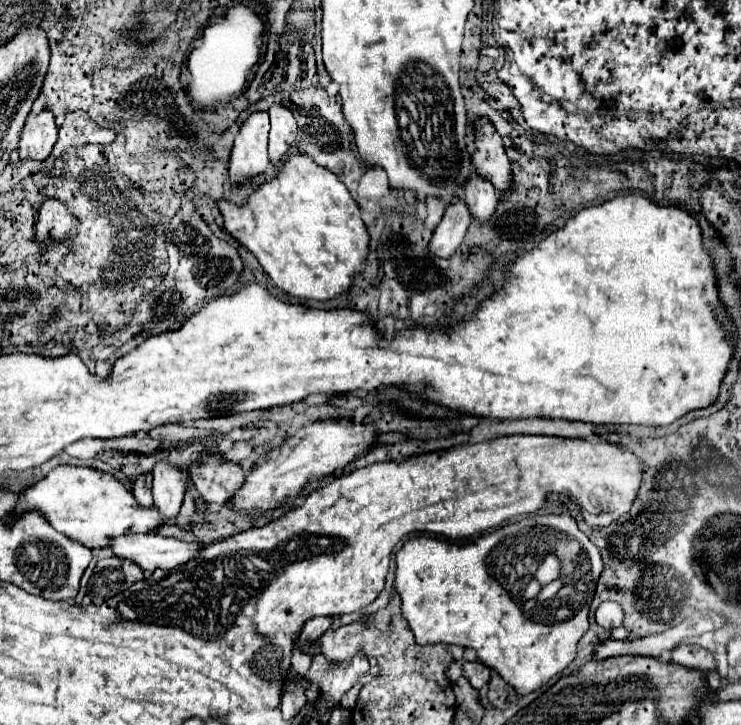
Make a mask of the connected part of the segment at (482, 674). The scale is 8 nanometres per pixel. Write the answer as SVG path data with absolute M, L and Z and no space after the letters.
M465 661L463 663L463 677L475 687L481 689L489 683L489 667L485 667L479 661Z

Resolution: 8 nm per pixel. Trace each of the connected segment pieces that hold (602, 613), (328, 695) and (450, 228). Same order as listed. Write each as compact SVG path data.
M613 601L601 603L599 609L597 609L597 613L595 613L595 619L597 619L597 623L599 623L603 629L621 627L621 623L623 623L621 605L617 605L617 603L613 603Z
M317 653L305 677L309 679L309 683L319 687L321 695L329 705L337 707L339 699L353 687L353 683L365 671L369 671L369 663L363 653L357 653L351 661L343 661L343 663L329 663L325 655Z
M457 199L457 203L451 203L447 207L441 223L435 229L435 235L429 243L429 251L443 259L451 257L453 251L461 245L471 219L473 217L463 199Z

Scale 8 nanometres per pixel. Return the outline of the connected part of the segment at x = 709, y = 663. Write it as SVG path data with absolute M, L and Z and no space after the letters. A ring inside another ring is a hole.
M679 643L671 651L671 661L685 665L685 667L695 667L701 671L713 671L715 669L715 659L709 651L705 651L699 645L689 645L689 643Z

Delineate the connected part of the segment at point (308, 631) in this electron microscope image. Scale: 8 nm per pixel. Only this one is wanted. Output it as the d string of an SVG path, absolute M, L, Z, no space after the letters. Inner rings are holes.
M313 617L313 619L309 619L309 623L305 623L305 627L301 629L301 635L299 635L301 647L315 643L331 625L333 625L333 617Z

